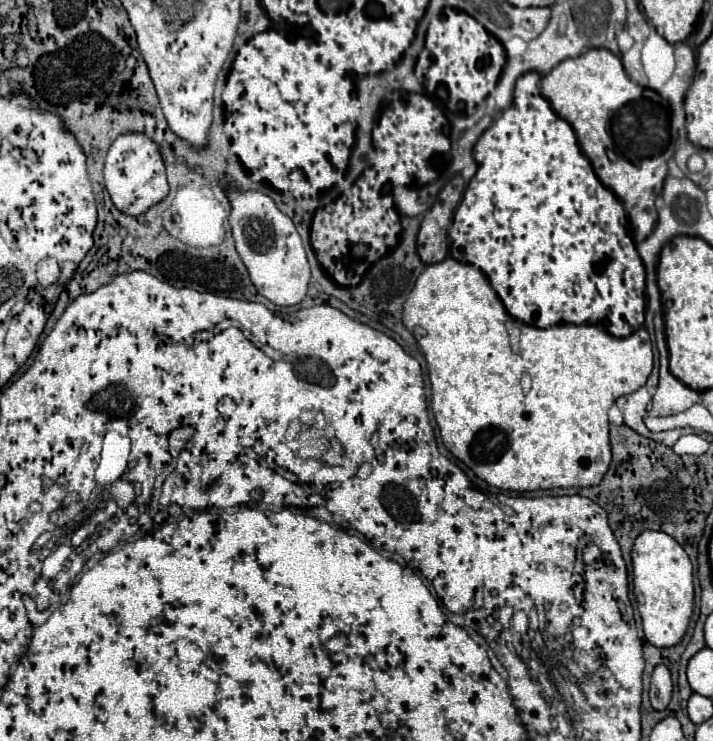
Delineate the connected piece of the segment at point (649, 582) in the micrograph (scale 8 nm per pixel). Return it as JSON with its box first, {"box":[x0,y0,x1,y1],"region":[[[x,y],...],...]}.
{"box":[632,530,694,648],"region":[[[646,530],[634,542],[632,568],[634,596],[642,616],[646,640],[656,648],[676,646],[686,634],[694,610],[693,567],[688,554],[672,536]]]}

